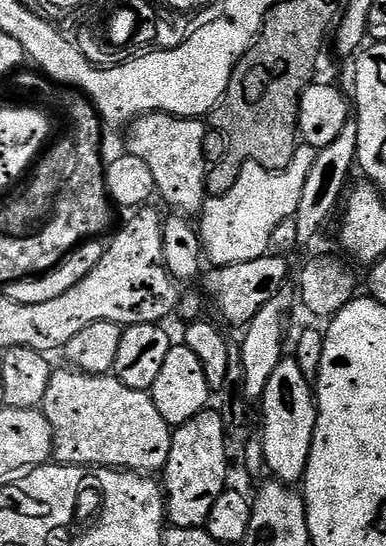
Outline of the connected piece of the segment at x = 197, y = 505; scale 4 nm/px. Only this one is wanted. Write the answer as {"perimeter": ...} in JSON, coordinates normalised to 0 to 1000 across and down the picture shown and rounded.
{"perimeter":[[[539,745],[500,760],[443,795],[443,824],[417,881],[427,890],[427,947],[451,967],[510,969],[534,963],[541,936],[583,897],[588,881],[588,795],[575,760]]]}

